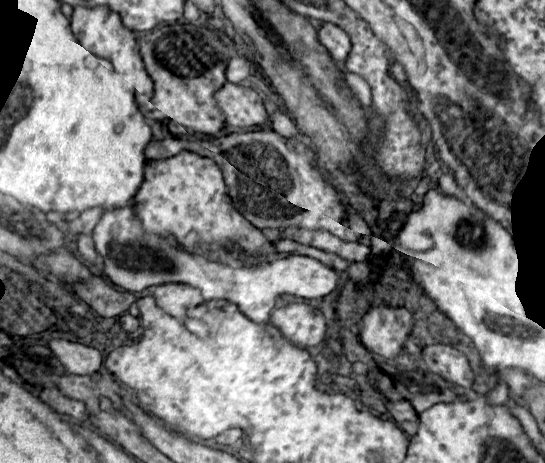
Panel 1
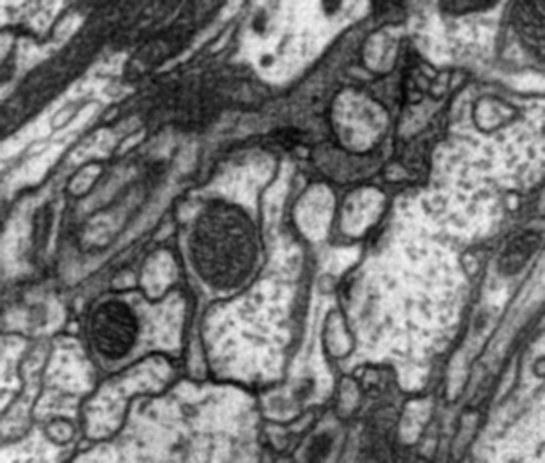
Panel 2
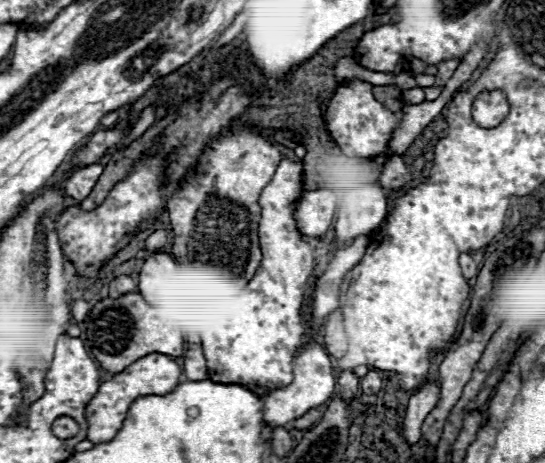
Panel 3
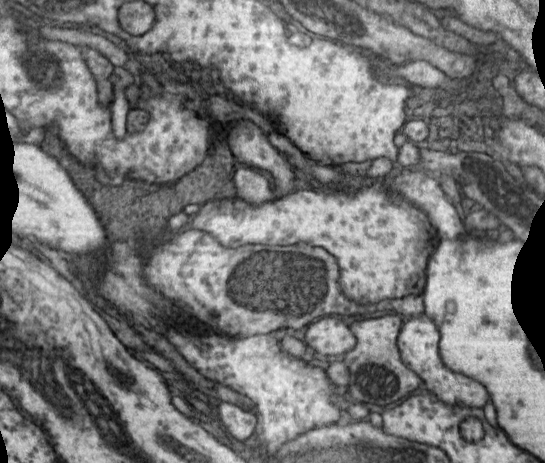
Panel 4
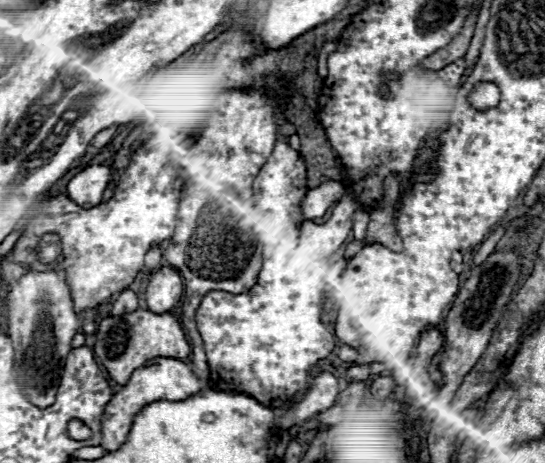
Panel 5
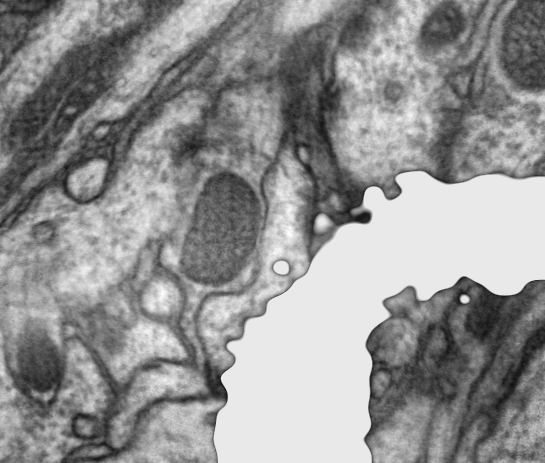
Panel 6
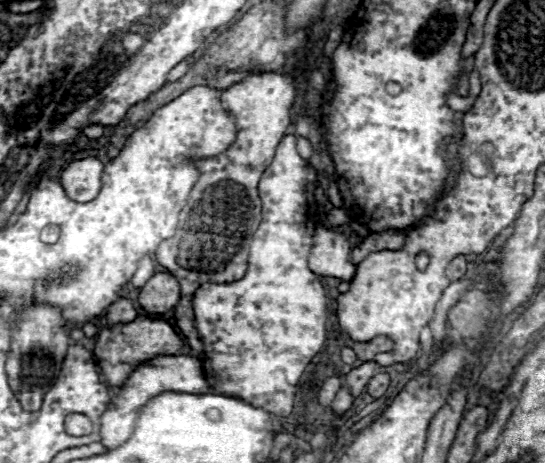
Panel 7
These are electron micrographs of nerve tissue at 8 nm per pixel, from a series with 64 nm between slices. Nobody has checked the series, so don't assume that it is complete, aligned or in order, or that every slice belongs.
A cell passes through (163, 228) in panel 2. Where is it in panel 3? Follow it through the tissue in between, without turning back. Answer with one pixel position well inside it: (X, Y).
(159, 239)

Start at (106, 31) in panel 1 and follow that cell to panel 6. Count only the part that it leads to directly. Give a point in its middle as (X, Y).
(171, 380)

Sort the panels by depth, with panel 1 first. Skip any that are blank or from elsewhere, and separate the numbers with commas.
1, 2, 3, 4, 5, 6, 7

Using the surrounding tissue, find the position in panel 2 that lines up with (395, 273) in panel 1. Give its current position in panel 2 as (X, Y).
(300, 115)

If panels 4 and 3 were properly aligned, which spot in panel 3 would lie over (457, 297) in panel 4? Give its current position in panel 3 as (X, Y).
(208, 419)

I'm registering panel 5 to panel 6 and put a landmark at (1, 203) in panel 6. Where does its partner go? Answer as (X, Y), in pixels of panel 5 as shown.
(6, 209)

